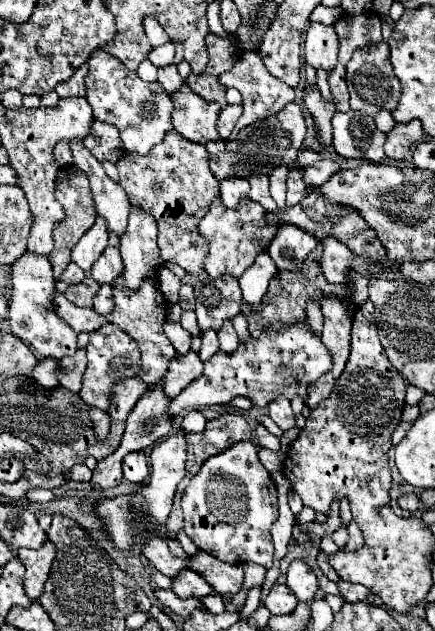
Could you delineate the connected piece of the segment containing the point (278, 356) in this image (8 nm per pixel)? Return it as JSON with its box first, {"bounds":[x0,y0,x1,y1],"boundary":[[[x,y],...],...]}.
{"bounds":[169,324,331,418],"boundary":[[[309,324],[293,326],[273,326],[267,328],[259,340],[247,338],[241,342],[233,354],[217,352],[211,360],[205,362],[205,372],[201,378],[193,380],[177,398],[169,402],[169,416],[175,418],[185,410],[197,410],[199,406],[227,404],[235,396],[247,396],[259,408],[267,406],[277,394],[287,396],[289,400],[299,394],[307,396],[307,384],[315,382],[321,374],[331,370],[331,356],[325,350],[319,336],[309,330]]]}

